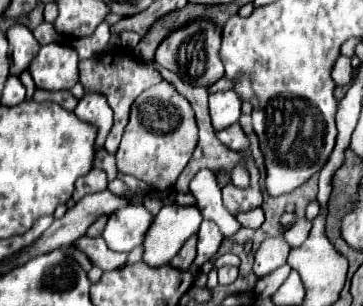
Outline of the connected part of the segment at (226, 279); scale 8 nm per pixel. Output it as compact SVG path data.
M220 267L218 269L218 281L220 285L230 285L238 277L238 267Z

